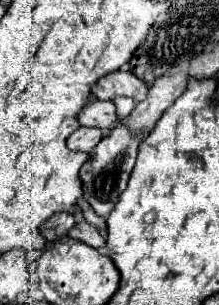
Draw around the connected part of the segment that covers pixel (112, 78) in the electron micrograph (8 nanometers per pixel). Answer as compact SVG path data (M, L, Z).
M117 71L117 73L109 73L105 77L101 77L93 87L91 93L97 99L103 101L111 101L119 95L123 97L131 97L133 101L143 101L147 97L147 83L141 81L139 77L135 77L131 71Z

